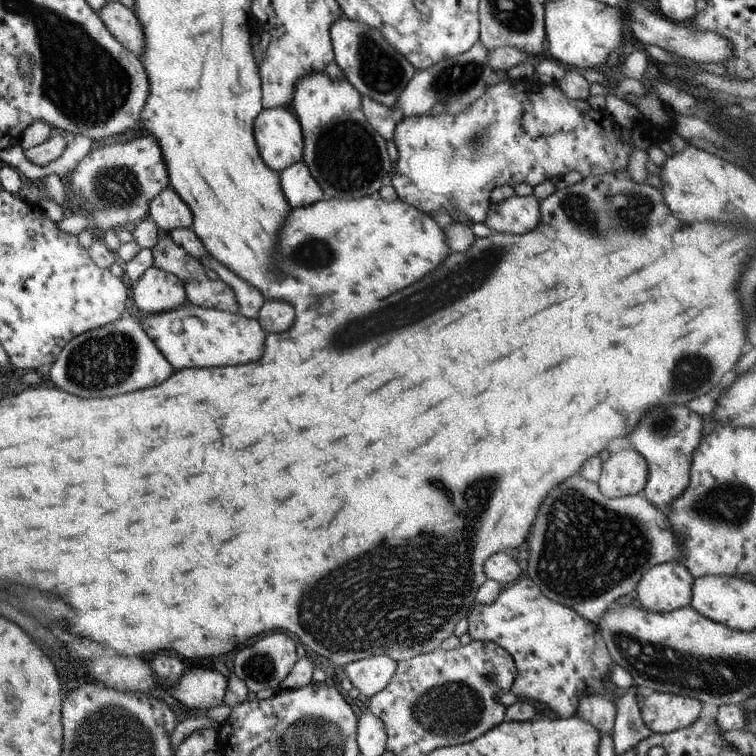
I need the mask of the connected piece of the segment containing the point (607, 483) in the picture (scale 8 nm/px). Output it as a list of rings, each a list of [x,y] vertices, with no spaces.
[[[631,448],[610,453],[601,463],[598,484],[599,492],[609,498],[636,495],[647,480],[645,459]]]

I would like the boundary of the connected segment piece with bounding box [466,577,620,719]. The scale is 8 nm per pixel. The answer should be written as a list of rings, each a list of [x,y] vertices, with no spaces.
[[[529,577],[517,578],[511,585],[501,588],[490,605],[474,604],[466,616],[466,621],[471,640],[494,642],[511,655],[516,666],[516,675],[509,691],[516,698],[527,698],[545,704],[553,715],[566,719],[574,714],[576,702],[581,695],[599,694],[613,702],[612,693],[615,690],[620,693],[620,689],[609,679],[609,668],[613,661],[596,626],[572,608],[543,596]]]

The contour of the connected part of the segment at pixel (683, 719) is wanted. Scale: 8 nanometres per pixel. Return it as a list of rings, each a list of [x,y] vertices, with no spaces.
[[[655,691],[643,697],[640,707],[641,720],[652,733],[670,733],[691,726],[701,710],[698,700]]]

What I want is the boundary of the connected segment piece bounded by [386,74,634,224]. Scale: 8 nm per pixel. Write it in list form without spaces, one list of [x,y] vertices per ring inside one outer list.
[[[535,74],[530,78],[523,78],[519,80],[505,79],[498,82],[497,85],[491,87],[486,86],[485,92],[474,102],[471,106],[468,106],[463,112],[458,115],[434,115],[433,117],[426,117],[421,115],[417,118],[407,117],[403,120],[397,119],[397,123],[394,128],[392,142],[397,150],[397,162],[395,164],[395,172],[391,179],[387,180],[387,184],[395,189],[398,194],[398,200],[406,202],[408,205],[414,206],[417,210],[424,213],[438,212],[447,213],[451,210],[459,210],[463,212],[468,218],[470,223],[484,222],[484,216],[486,215],[488,206],[490,204],[490,192],[494,186],[508,184],[514,186],[519,182],[529,184],[534,187],[536,184],[541,184],[545,180],[555,181],[563,174],[575,170],[579,172],[582,177],[588,177],[589,175],[602,175],[605,173],[619,173],[623,170],[626,171],[628,158],[630,153],[634,149],[628,142],[621,140],[620,128],[612,121],[609,115],[604,110],[594,110],[589,107],[586,101],[574,101],[567,98],[561,89],[555,83],[545,84],[541,83],[536,78]]]

